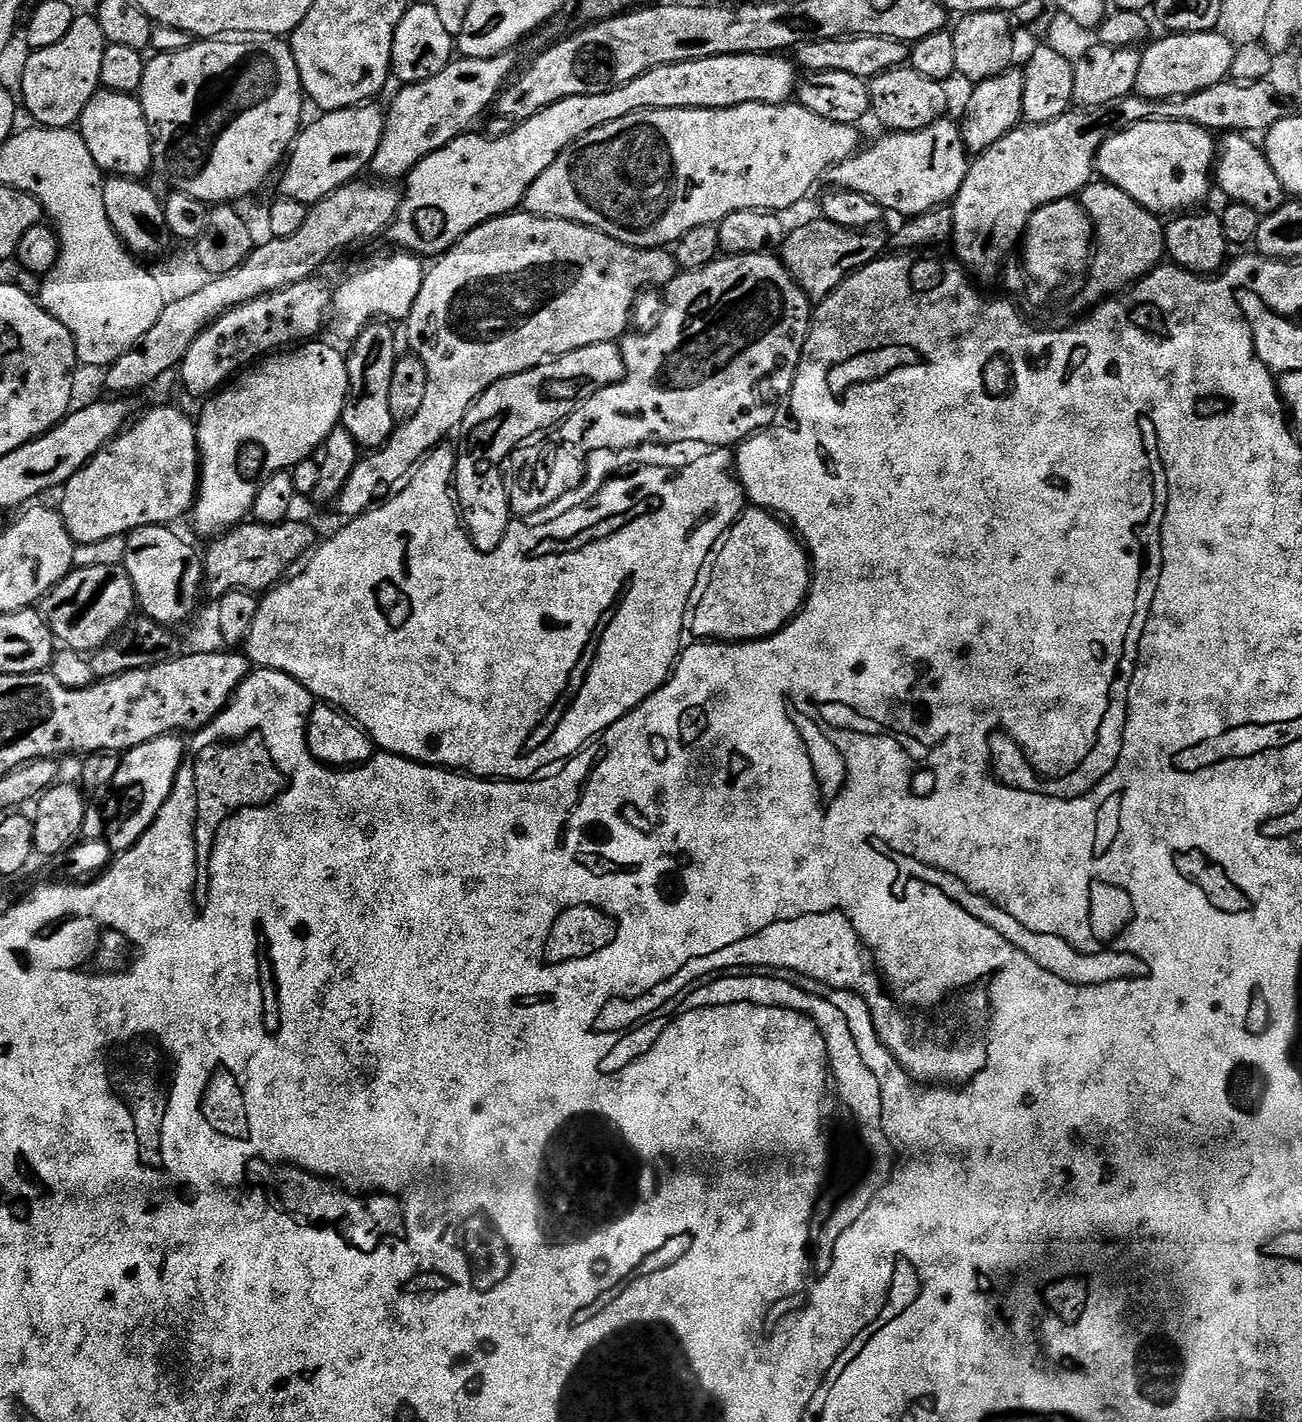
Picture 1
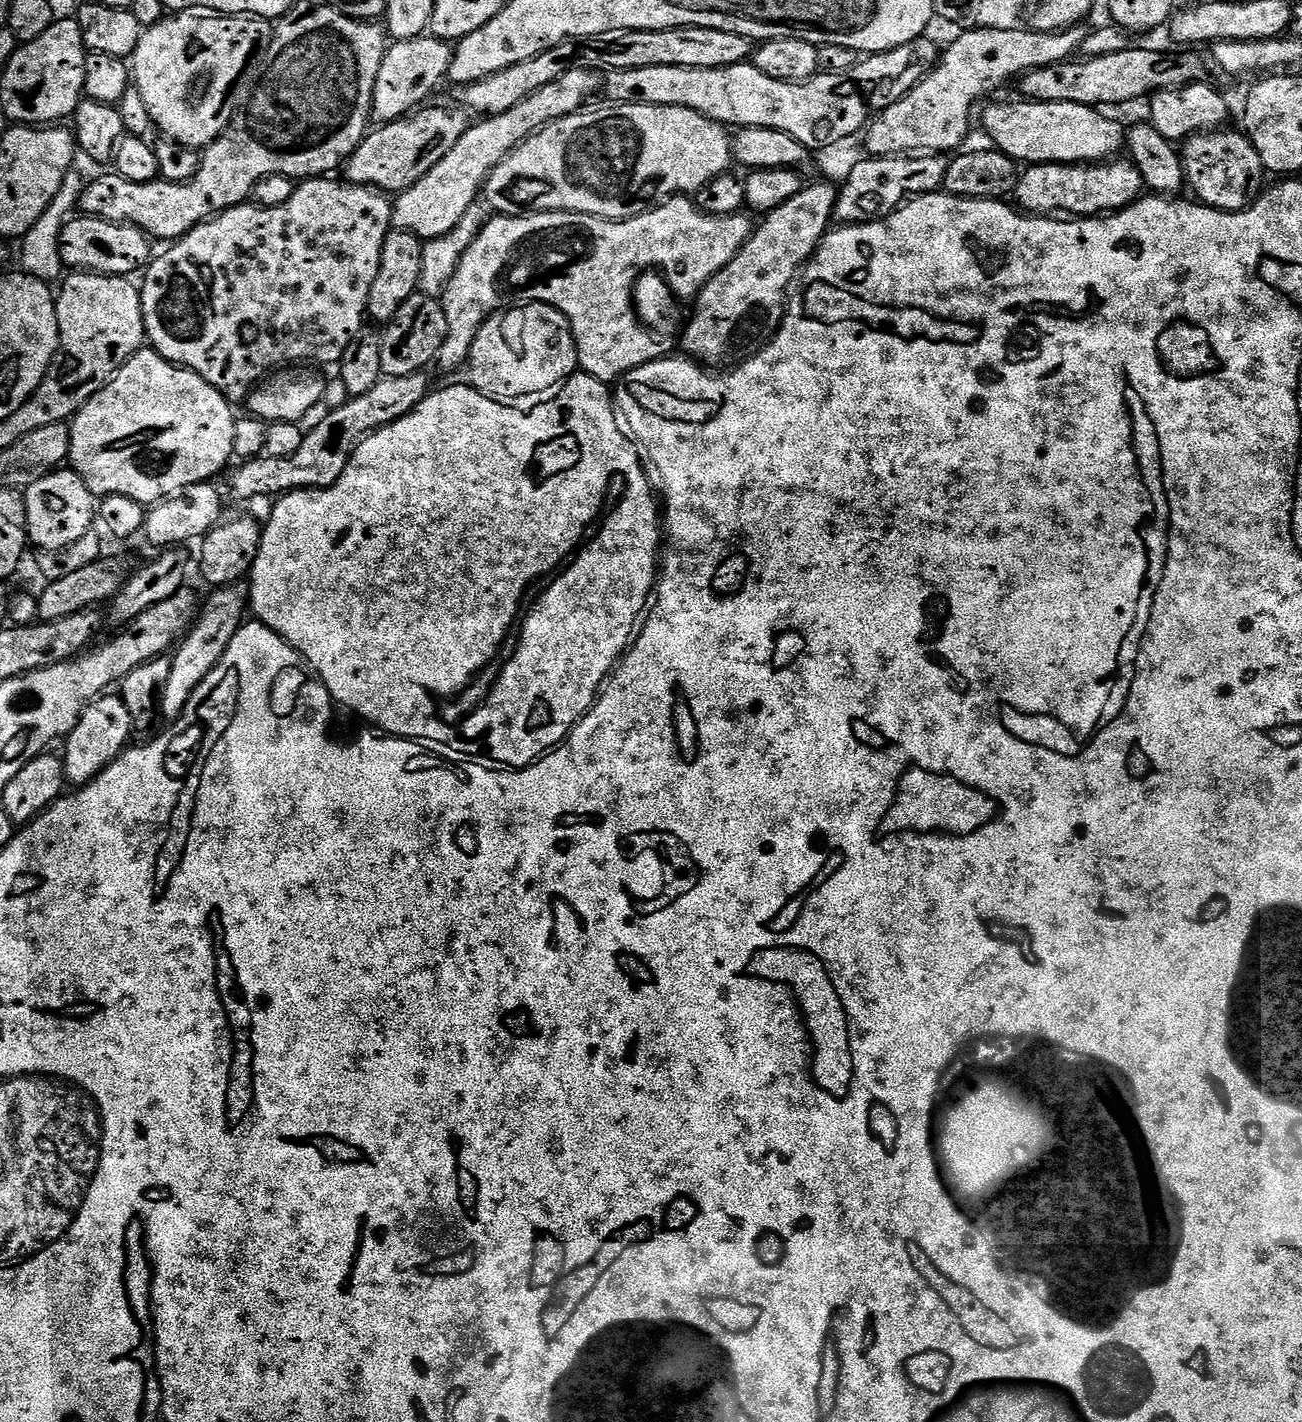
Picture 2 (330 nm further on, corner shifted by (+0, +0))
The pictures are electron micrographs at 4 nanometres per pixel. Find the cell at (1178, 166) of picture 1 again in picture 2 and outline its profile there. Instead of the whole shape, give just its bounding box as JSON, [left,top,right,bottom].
[984,102,1126,164]

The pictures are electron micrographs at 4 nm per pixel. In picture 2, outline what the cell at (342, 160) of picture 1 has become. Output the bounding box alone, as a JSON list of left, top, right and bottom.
[373,34,453,122]

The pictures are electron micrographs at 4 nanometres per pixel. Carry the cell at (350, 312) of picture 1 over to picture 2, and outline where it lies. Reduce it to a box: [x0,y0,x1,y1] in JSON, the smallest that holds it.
[392,38,938,241]

